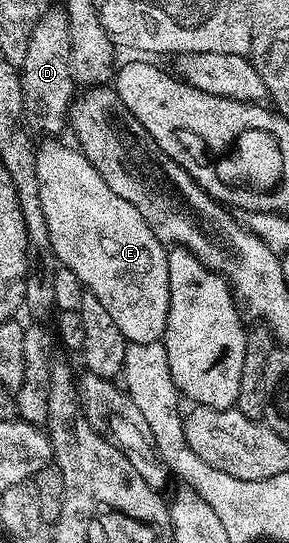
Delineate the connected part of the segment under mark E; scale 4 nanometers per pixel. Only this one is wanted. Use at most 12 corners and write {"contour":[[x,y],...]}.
{"contour":[[37,146],[53,255],[129,344],[164,339],[167,246],[80,149]]}

